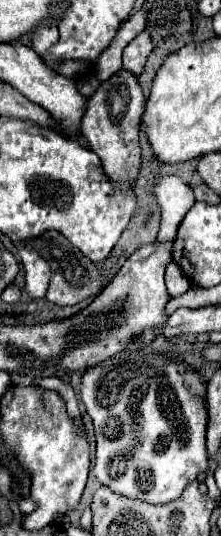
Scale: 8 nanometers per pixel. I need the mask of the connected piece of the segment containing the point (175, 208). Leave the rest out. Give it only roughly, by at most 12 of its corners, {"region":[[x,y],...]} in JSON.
{"region":[[178,176],[154,184],[162,212],[156,242],[174,240],[180,218],[194,204]]}

